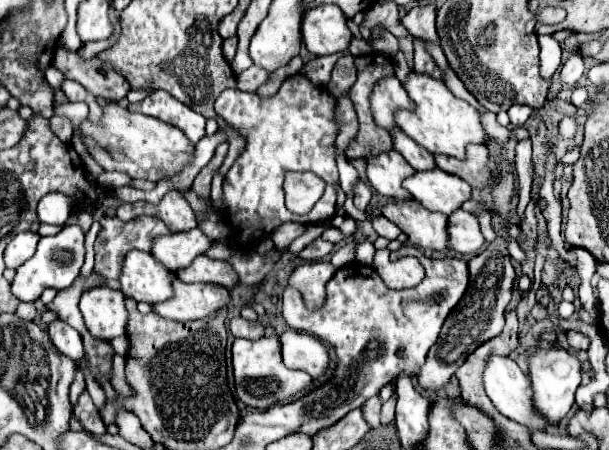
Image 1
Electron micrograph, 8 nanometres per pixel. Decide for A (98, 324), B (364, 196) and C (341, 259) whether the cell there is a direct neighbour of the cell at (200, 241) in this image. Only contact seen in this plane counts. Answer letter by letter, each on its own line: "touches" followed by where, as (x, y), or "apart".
A: apart
B: apart
C: apart

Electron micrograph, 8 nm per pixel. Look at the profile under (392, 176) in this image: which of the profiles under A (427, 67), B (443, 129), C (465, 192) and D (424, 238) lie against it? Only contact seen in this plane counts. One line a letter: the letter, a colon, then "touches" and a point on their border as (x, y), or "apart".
A: apart
B: apart
C: touches (405, 187)
D: touches (401, 201)

